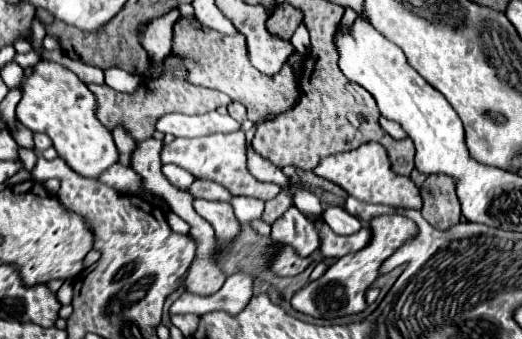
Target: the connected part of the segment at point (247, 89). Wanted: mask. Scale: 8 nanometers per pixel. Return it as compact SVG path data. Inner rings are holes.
M179 17L173 25L173 53L185 57L191 83L223 91L233 101L243 103L247 109L247 119L253 123L261 123L269 115L287 111L299 101L299 87L291 67L285 63L277 75L263 75L251 65L243 35L221 35L209 27L203 27L193 17Z

